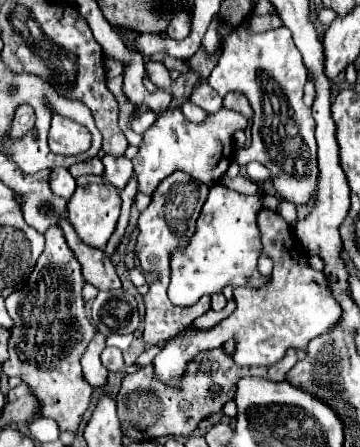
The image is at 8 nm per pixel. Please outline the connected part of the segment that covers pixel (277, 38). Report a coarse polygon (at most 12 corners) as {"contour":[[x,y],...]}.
{"contour":[[286,27],[224,39],[208,77],[254,109],[234,157],[306,205],[318,167],[308,71]]}

